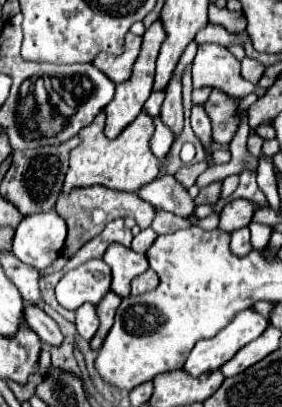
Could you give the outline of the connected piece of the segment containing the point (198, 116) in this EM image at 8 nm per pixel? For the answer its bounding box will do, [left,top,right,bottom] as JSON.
[190,103,212,145]

